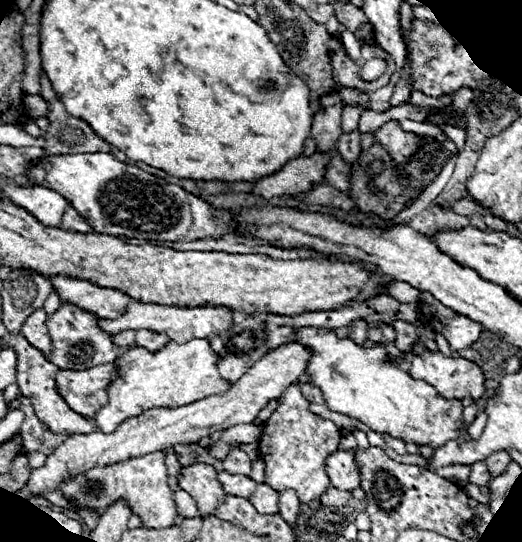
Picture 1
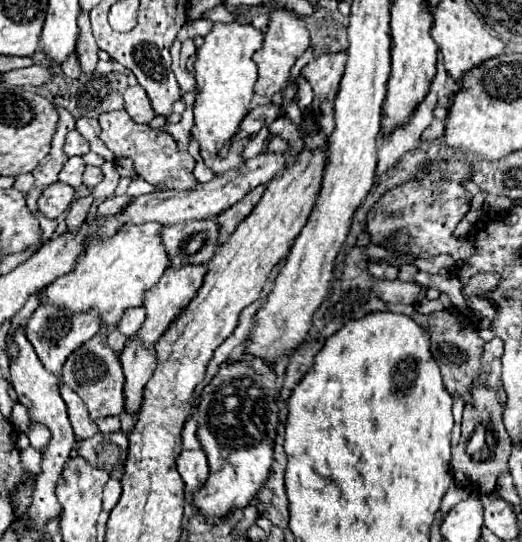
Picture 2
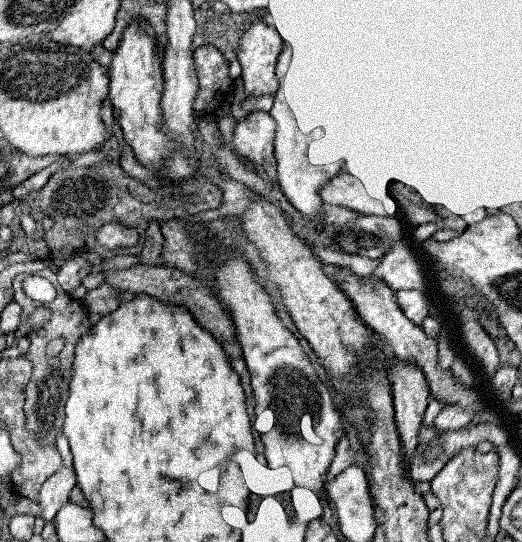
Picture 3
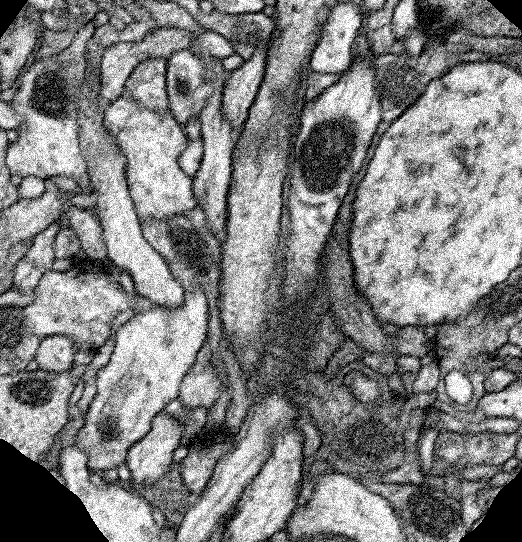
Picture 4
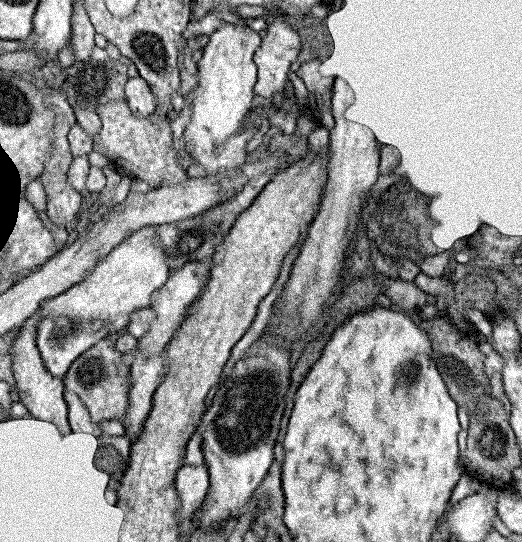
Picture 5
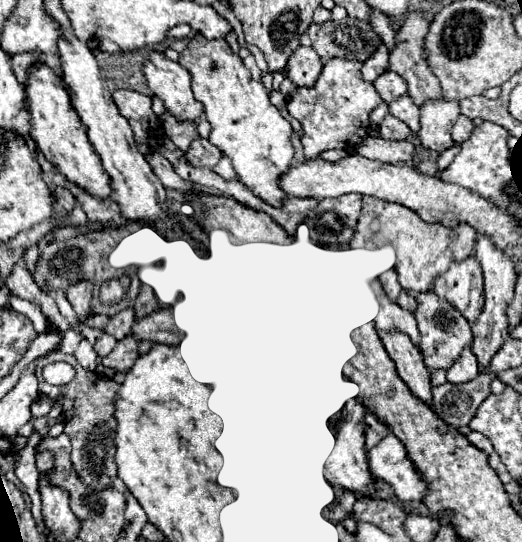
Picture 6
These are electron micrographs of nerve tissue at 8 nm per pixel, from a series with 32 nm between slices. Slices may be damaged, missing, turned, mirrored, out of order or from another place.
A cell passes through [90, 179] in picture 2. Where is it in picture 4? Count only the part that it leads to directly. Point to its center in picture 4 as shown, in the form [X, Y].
[65, 244]

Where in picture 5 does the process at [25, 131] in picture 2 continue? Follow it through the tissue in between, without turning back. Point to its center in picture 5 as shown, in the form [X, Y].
[7, 129]

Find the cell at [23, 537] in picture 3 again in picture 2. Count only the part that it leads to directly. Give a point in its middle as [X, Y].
[501, 521]

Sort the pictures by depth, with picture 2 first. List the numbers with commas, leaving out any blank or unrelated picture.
2, 5, 1, 6, 4, 3

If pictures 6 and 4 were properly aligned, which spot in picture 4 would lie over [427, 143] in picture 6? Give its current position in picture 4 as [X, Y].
[62, 206]

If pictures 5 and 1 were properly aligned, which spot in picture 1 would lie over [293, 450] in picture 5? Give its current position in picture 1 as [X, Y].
[129, 144]

